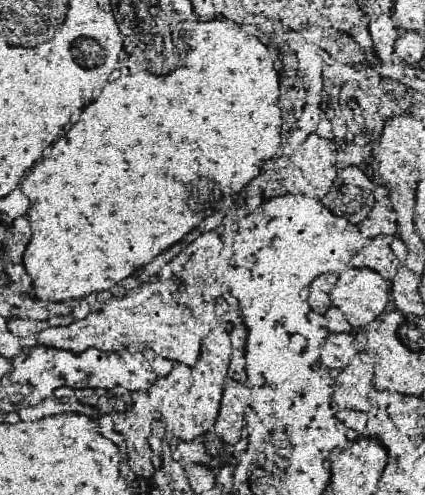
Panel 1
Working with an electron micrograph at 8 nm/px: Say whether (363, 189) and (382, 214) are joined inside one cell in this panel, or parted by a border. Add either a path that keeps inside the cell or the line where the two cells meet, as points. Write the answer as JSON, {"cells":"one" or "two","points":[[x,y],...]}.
{"cells":"two","points":[[359,226],[363,221],[366,221],[366,218],[368,218],[370,212],[374,209],[374,206],[376,205],[377,201]]}

